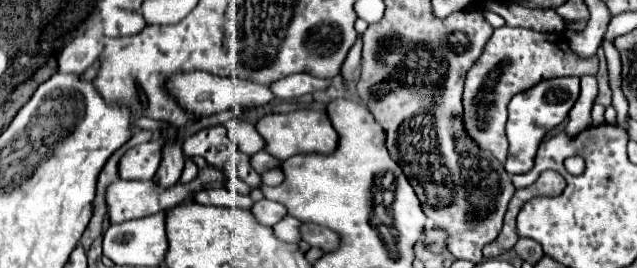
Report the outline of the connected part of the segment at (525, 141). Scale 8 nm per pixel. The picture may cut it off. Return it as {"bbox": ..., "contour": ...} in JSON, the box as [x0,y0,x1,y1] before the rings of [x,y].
{"bbox":[505,77,579,175],"contour":[[[555,77],[555,79],[541,81],[539,85],[527,89],[523,93],[517,93],[511,99],[509,121],[507,121],[509,155],[507,155],[507,163],[505,163],[505,169],[509,175],[519,175],[519,173],[531,171],[541,139],[547,135],[547,131],[557,127],[567,117],[567,113],[575,105],[577,97],[579,97],[579,77]]]}

